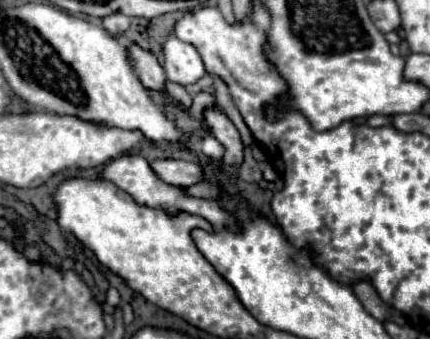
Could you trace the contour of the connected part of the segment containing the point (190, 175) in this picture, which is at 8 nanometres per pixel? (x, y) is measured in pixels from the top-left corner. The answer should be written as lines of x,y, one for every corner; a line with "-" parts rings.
156,159
150,163
150,167
164,183
174,187
188,187
202,181
202,167
192,161

